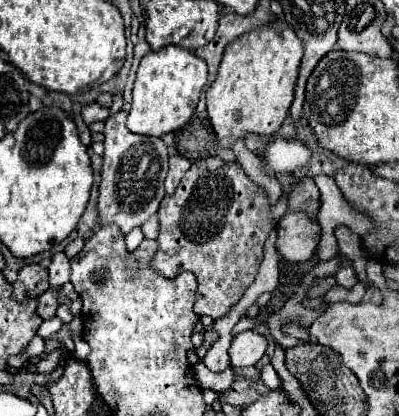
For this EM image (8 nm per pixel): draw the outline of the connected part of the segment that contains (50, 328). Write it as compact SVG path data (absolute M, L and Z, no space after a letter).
M57 316L55 318L49 318L49 320L45 320L43 324L41 324L41 328L37 330L37 336L41 336L41 338L53 338L61 328L63 328L63 320L59 320Z

